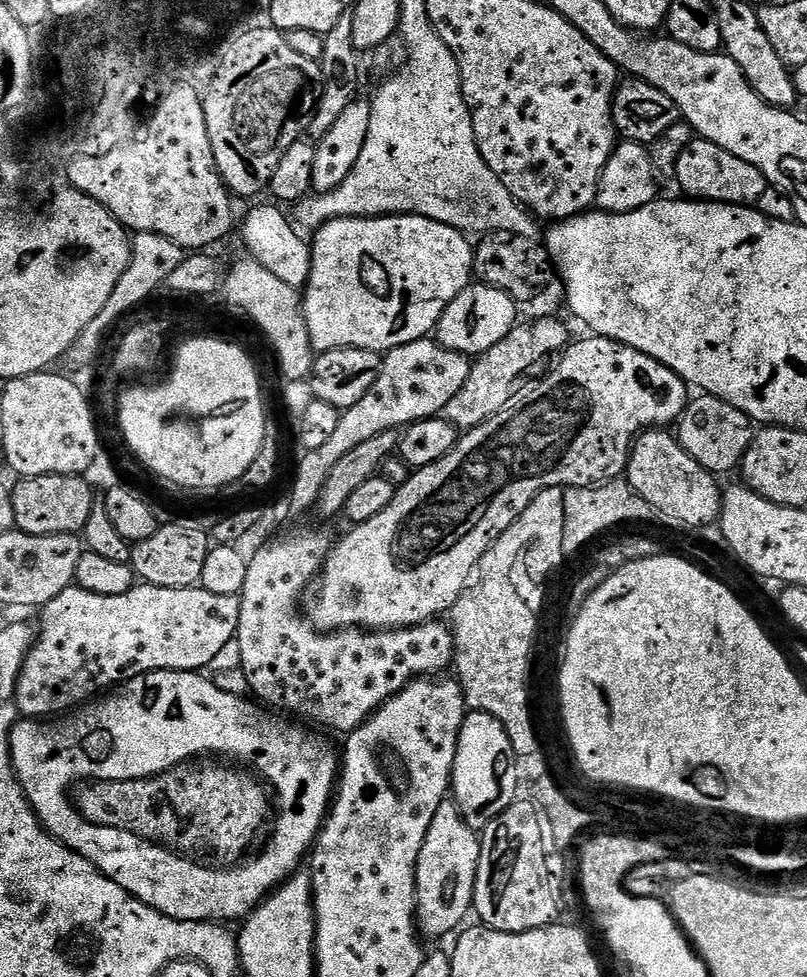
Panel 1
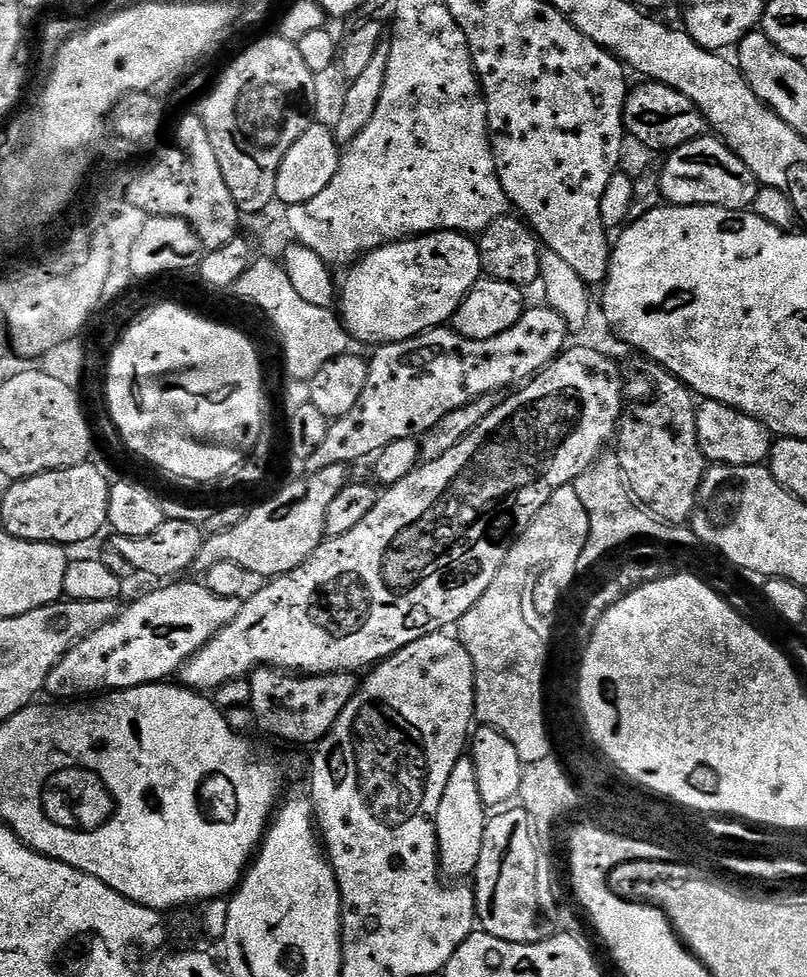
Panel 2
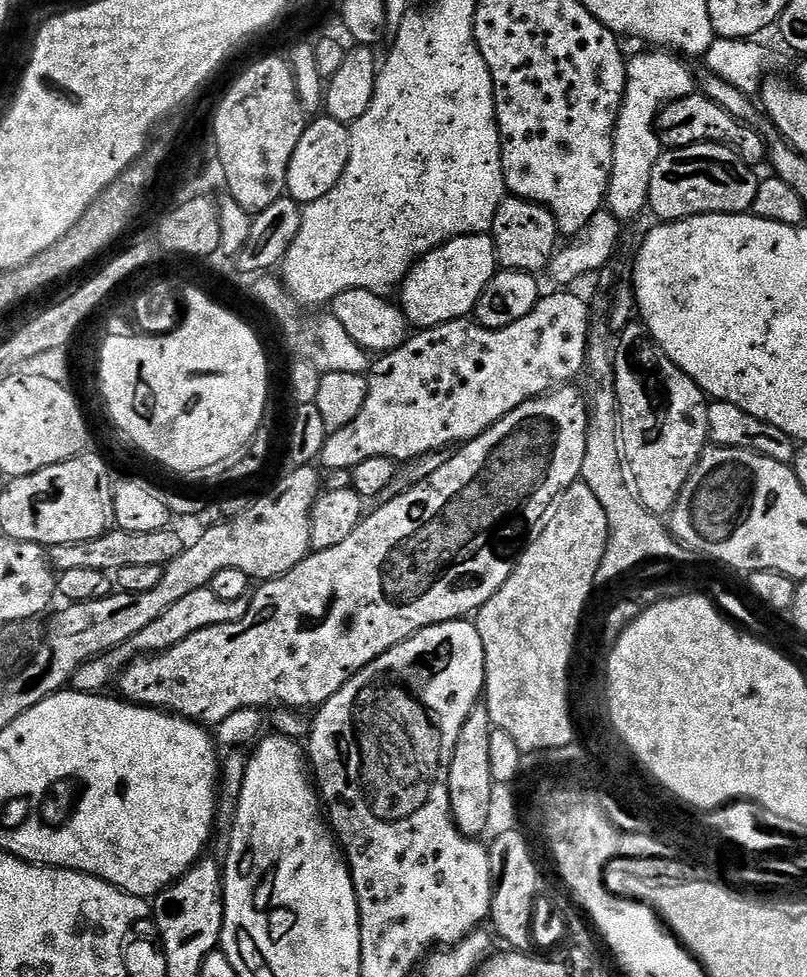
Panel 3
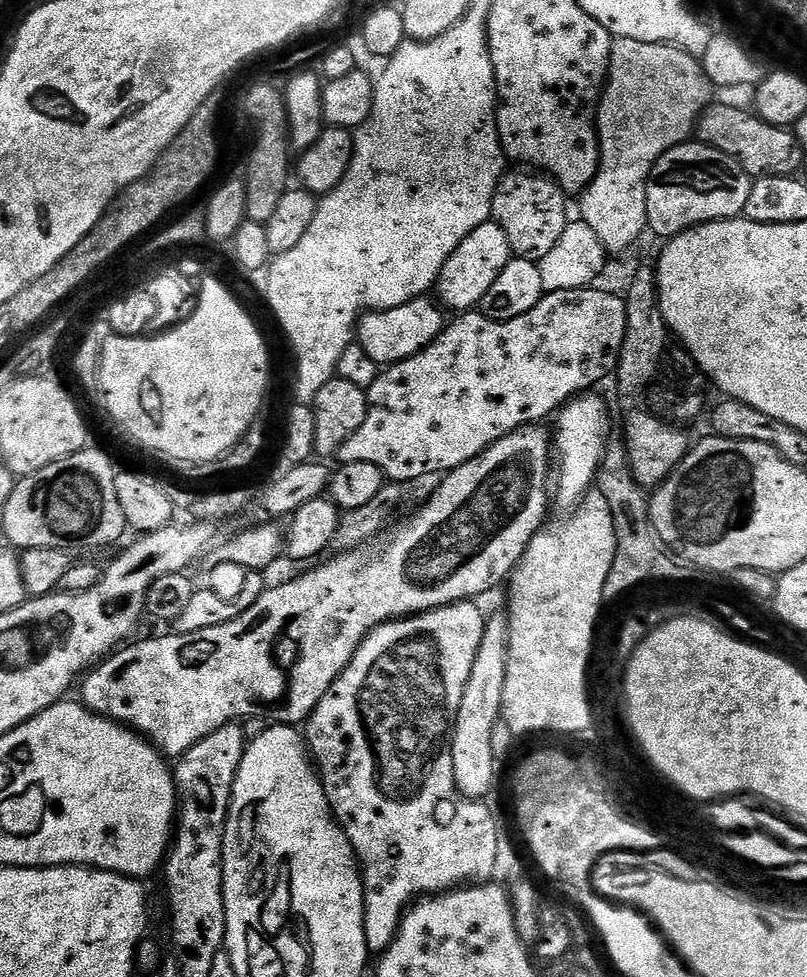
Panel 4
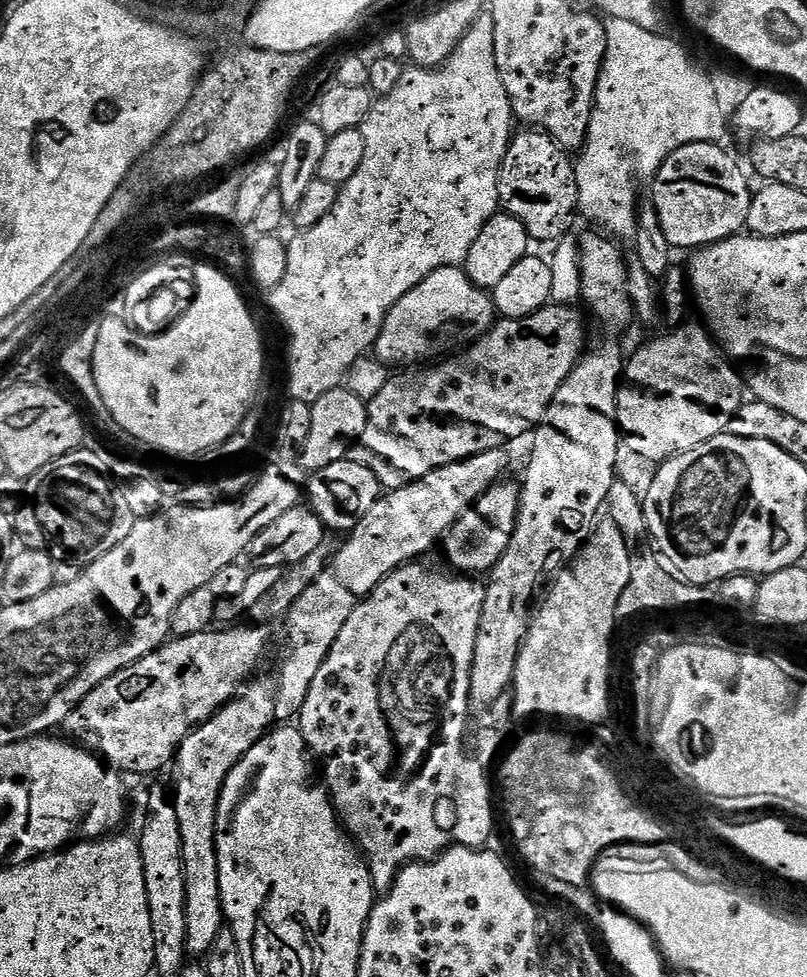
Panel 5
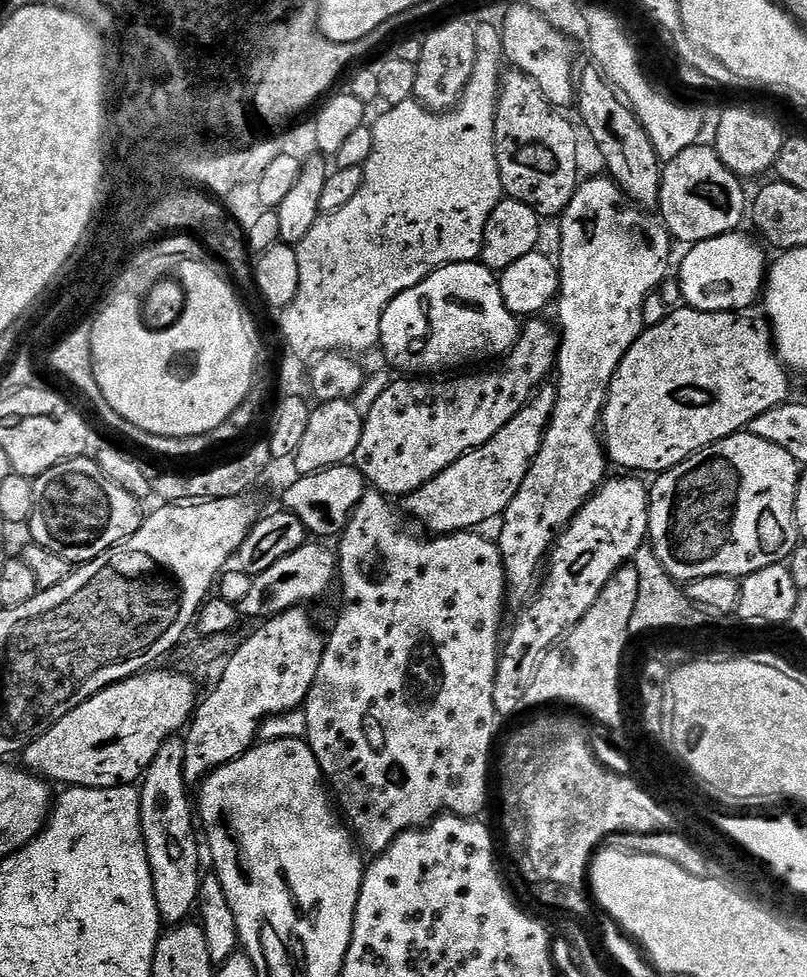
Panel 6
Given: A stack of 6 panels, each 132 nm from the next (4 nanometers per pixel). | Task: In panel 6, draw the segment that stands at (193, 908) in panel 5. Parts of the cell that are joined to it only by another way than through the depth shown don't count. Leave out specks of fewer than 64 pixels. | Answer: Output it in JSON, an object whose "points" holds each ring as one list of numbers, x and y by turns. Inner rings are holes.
{"points":[[555,383,540,385,536,395,529,400,490,442,465,452,446,470,439,472,430,482,418,490,408,493,408,512,420,524,429,528,429,533,437,536,450,536,453,532,470,532,479,529,479,524,487,520,503,517,505,510,514,502,514,494,522,486,522,478,530,470,542,438,548,429,548,419,552,416,556,401],[301,606,299,608,291,608,285,612,279,612,277,616,269,616,263,621,264,624,261,628,256,628,248,637,241,639,236,645,234,654,227,657,224,669,220,672,220,681,212,688,212,693,208,697,201,699,197,703,196,711,187,725,186,733,183,737,184,749,186,750,186,762,184,763,184,779,188,781,189,785,196,786,203,781,204,777,208,773,213,772,215,768,220,768,224,764,228,764,232,760,236,760,241,756,242,753,248,751,249,748,253,747,257,743,260,734,260,725,268,719,269,716,280,716,283,712,295,712,297,709,303,705,305,698,310,694,310,686,314,686,314,678,318,678,318,666,322,666,322,654,324,653,324,646,326,643,325,633,319,632,316,629,316,624,314,621,308,617,309,609,307,607]]}

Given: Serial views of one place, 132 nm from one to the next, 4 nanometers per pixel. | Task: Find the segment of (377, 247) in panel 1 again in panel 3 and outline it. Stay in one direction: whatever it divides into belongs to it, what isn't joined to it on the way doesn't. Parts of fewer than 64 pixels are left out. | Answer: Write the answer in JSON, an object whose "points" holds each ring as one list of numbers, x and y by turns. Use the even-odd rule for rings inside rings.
{"points":[[491,235,459,236,447,240,442,246,430,250,421,260,417,260,415,266,404,275,404,282,398,289,398,307,409,325,416,330,471,317,475,313,478,298,482,298,482,290,486,290,486,286,495,278,497,271,496,251]]}

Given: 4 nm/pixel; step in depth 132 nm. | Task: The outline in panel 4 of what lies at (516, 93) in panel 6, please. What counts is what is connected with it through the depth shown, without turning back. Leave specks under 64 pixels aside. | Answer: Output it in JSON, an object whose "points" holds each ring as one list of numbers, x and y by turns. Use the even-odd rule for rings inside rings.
{"points":[[540,170,505,171,494,194,492,203,492,220,502,230,506,230,506,238,510,238,513,257,521,260,539,262,554,250,558,238,562,238,562,230,570,222,568,216,569,197,556,184,551,176]]}

